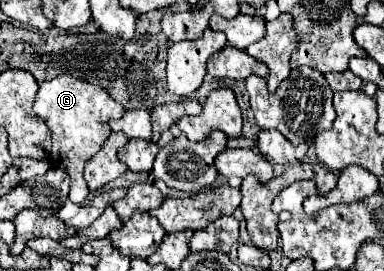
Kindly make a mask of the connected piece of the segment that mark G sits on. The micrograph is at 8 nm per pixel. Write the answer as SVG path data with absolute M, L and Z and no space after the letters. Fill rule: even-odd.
M61 74L53 80L41 82L37 98L33 102L33 112L43 116L53 134L53 164L67 170L71 178L69 200L75 204L83 204L89 196L89 188L83 180L83 166L97 150L103 146L105 138L109 138L111 128L107 124L109 118L121 118L123 106L117 104L101 86L89 84L81 78L73 78L69 74Z

